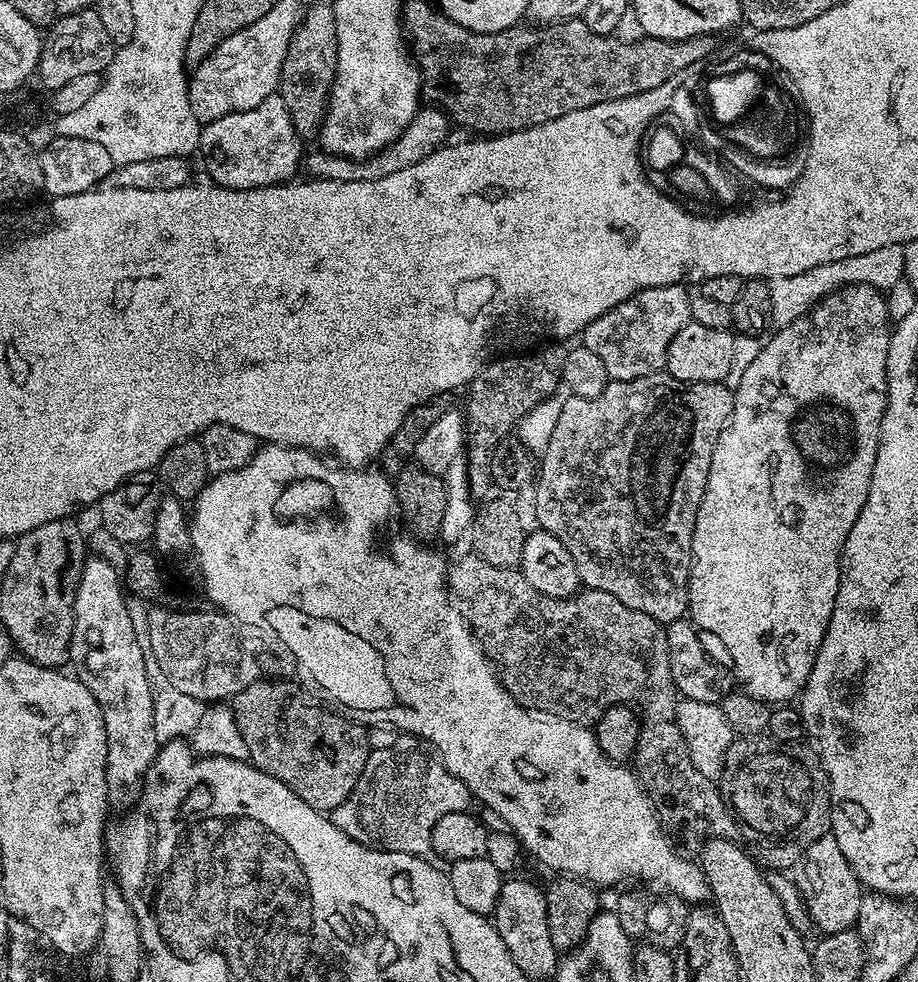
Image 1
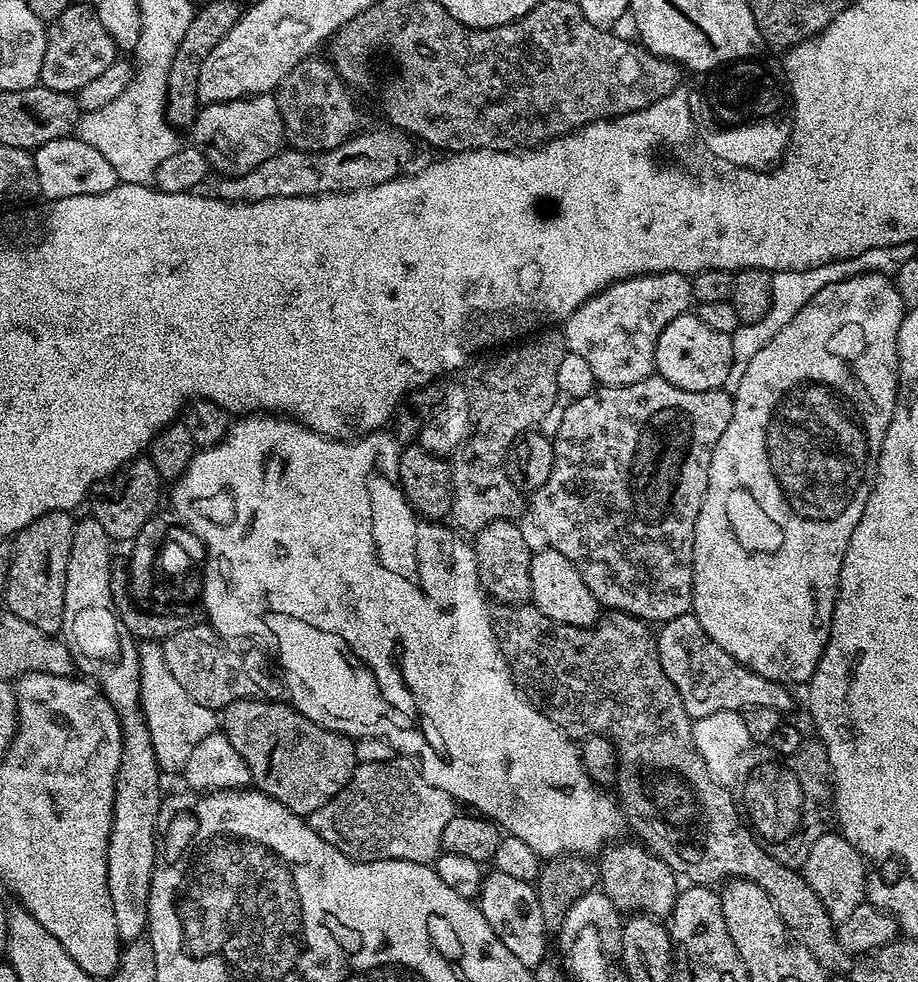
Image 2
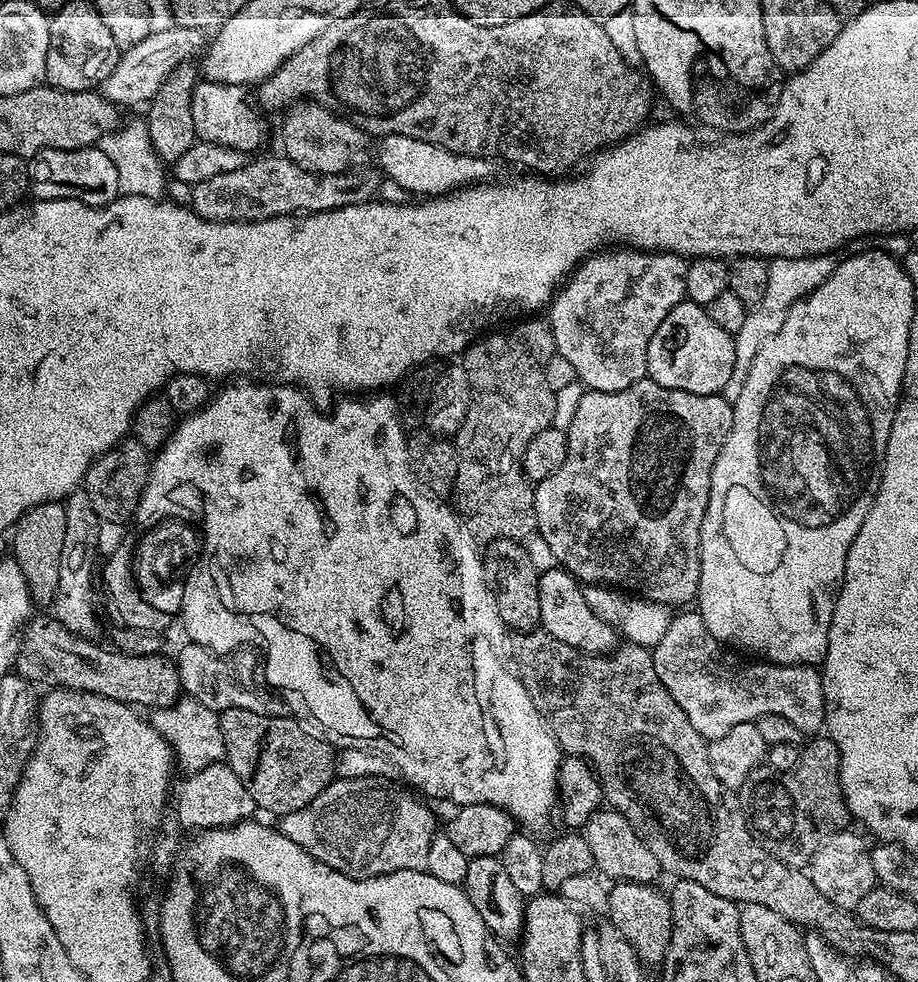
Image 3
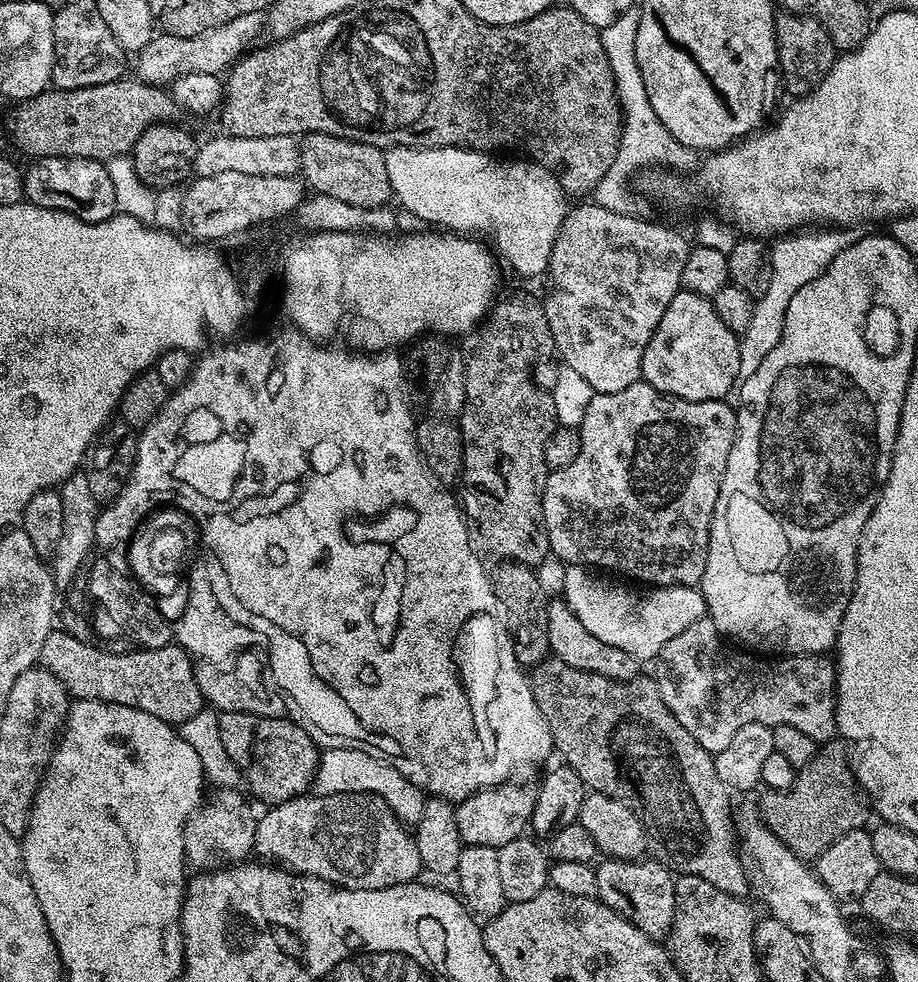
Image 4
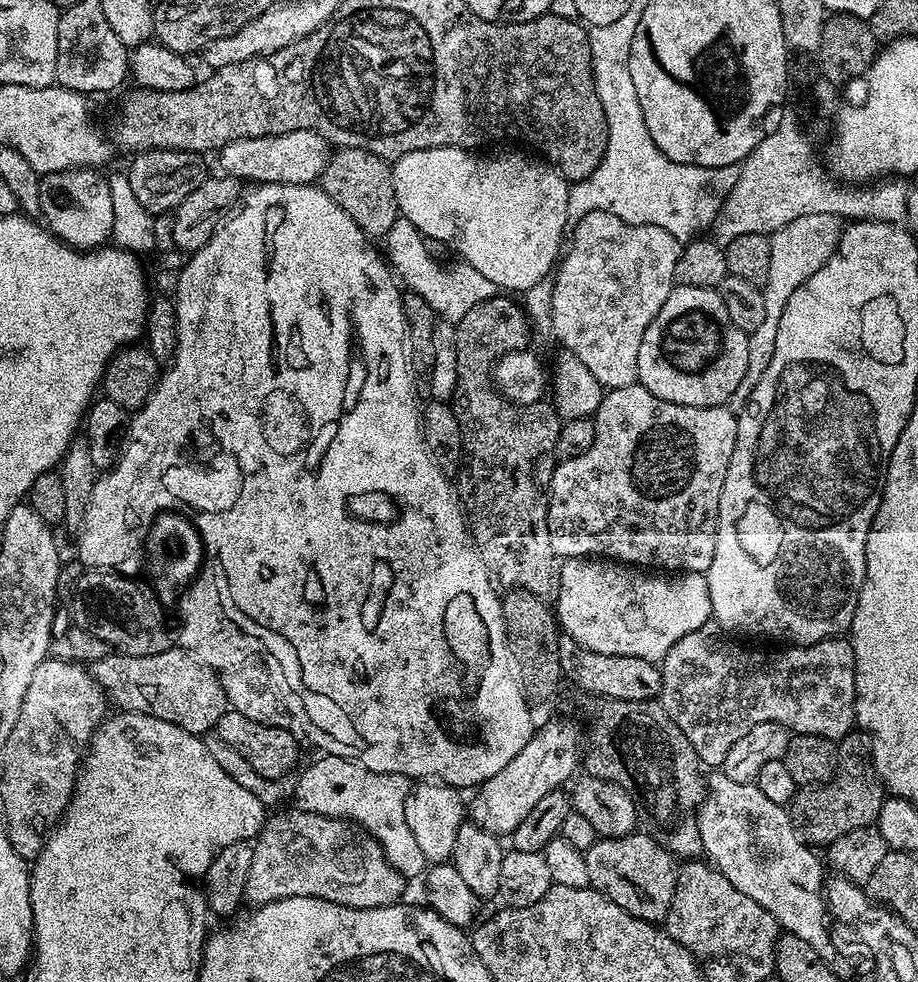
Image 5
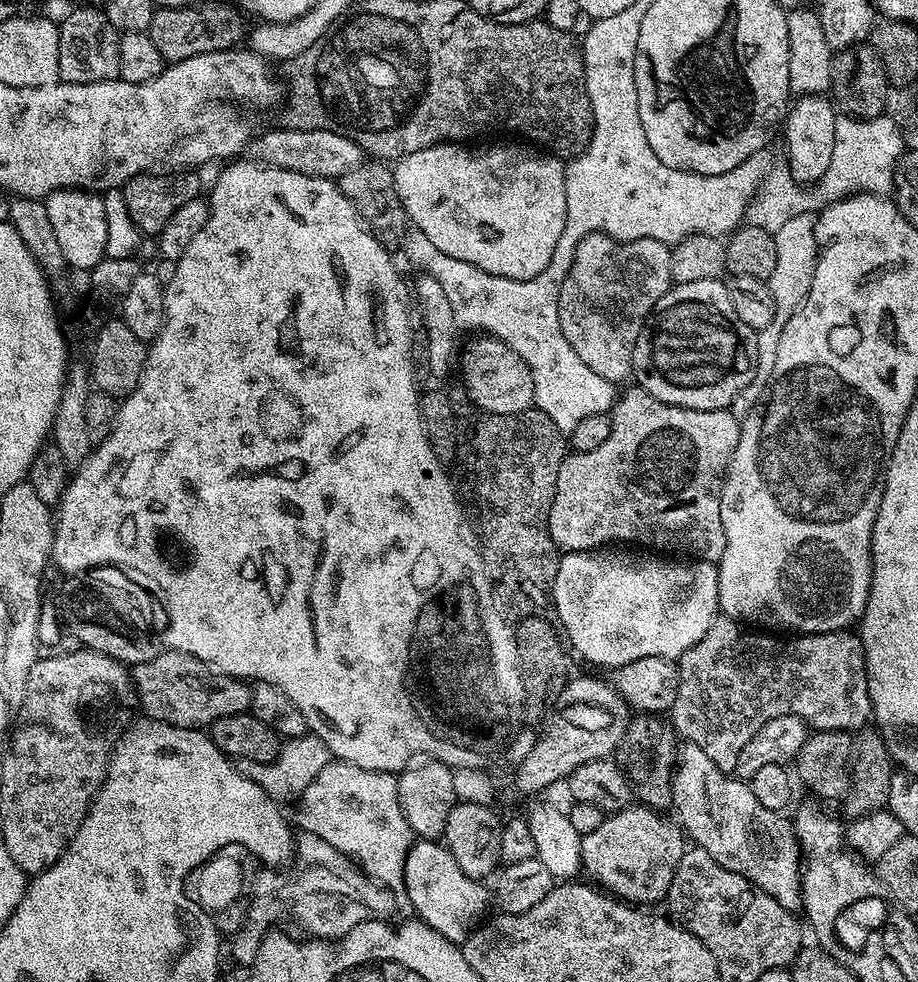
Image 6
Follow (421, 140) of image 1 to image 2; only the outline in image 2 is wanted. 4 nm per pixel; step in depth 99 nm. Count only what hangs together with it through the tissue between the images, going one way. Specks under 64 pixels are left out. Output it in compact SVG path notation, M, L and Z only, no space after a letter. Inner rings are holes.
M387 130L388 132L368 132L365 136L361 134L353 135L351 140L346 141L342 146L338 146L334 150L326 150L325 152L300 152L297 148L289 147L287 150L281 150L277 156L271 156L266 158L266 162L262 162L262 166L254 166L254 170L250 170L246 174L241 176L226 176L223 177L216 184L216 195L222 200L234 200L237 202L243 202L249 200L250 202L258 202L259 200L265 200L266 198L298 198L299 196L324 196L328 192L353 192L354 190L362 190L363 188L369 188L370 186L382 186L382 182L390 182L395 180L397 176L401 175L402 168L400 164L404 164L408 160L408 155L411 154L412 148L409 137L405 133L399 130Z

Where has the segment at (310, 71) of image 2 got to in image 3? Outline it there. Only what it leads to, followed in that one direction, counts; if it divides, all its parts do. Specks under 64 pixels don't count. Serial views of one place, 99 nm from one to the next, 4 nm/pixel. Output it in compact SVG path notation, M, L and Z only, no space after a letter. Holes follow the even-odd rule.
M297 102L291 105L283 113L284 121L280 124L283 155L302 166L302 170L323 176L346 172L363 165L367 161L364 159L370 156L369 137L355 122L345 118L339 111L336 112L331 112L328 106L321 106L316 102Z

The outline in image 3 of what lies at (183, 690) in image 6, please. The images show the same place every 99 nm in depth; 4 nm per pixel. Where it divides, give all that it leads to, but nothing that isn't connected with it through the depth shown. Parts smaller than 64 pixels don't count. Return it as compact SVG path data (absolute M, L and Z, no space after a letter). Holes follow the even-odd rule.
M51 615L39 616L29 620L23 629L20 653L16 655L14 665L15 671L29 684L33 686L48 684L44 686L49 689L69 688L75 692L93 692L102 698L114 698L123 704L139 706L141 709L148 708L147 710L165 708L181 699L180 675L175 663L169 657L167 660L164 656L123 656L120 652L99 648L98 645L92 644L96 642L91 639L66 630L66 626L59 624Z

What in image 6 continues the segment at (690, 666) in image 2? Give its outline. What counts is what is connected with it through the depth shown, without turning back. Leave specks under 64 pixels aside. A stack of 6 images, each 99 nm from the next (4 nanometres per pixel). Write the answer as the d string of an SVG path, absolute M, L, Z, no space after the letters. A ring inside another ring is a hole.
M720 614L707 634L679 656L678 667L680 685L670 709L671 727L681 737L684 735L687 743L702 746L706 758L710 758L710 762L725 774L735 773L742 746L746 746L746 742L750 742L750 738L754 738L770 718L812 716L810 724L813 729L849 734L872 720L864 647L859 635L852 630L769 634L764 630L749 630L741 621Z

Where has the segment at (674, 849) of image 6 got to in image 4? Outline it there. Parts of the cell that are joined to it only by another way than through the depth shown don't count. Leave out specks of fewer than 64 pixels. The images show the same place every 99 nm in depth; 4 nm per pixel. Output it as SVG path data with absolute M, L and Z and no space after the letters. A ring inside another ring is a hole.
M604 858L595 865L595 869L598 899L606 906L610 906L610 910L638 926L642 934L646 934L652 940L663 941L674 922L676 876L672 869L655 858L639 860Z

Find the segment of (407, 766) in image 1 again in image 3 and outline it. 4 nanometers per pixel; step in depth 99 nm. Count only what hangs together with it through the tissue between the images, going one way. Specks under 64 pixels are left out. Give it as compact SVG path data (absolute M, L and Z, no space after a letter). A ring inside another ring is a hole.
M378 776L333 779L326 790L314 798L314 802L302 806L302 810L279 817L278 830L298 842L316 860L356 879L378 877L398 870L423 872L426 869L426 854L430 854L430 842L438 835L436 816L415 791L404 787L391 792L388 783L387 779Z

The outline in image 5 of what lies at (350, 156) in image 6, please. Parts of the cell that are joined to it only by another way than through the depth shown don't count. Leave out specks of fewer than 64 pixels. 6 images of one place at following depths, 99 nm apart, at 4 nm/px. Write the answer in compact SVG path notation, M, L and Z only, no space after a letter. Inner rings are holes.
M294 130L290 134L278 134L266 138L238 138L218 149L221 173L227 174L241 182L256 184L316 184L326 170L330 145L322 138L322 134L310 130Z

